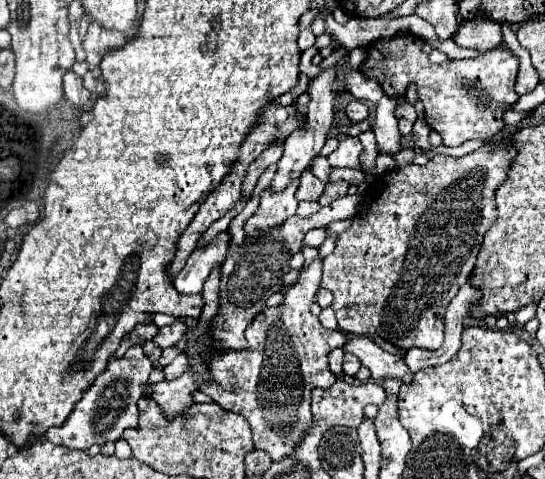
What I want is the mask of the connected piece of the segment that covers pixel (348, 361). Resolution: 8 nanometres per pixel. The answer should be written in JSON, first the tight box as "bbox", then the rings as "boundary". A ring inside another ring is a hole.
{"bbox":[343,353,361,377],"boundary":[[[347,353],[347,355],[345,355],[345,363],[343,363],[343,373],[353,377],[353,375],[359,371],[359,367],[361,367],[361,361],[359,361],[355,355]]]}

